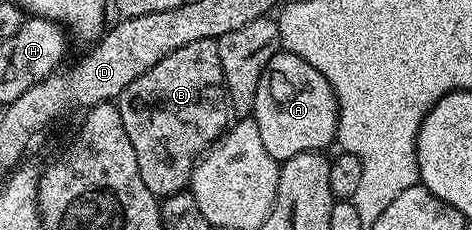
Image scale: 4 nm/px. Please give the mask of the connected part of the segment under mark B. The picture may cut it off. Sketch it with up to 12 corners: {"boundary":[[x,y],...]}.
{"boundary":[[217,42],[170,52],[116,99],[140,179],[189,186],[230,108]]}

